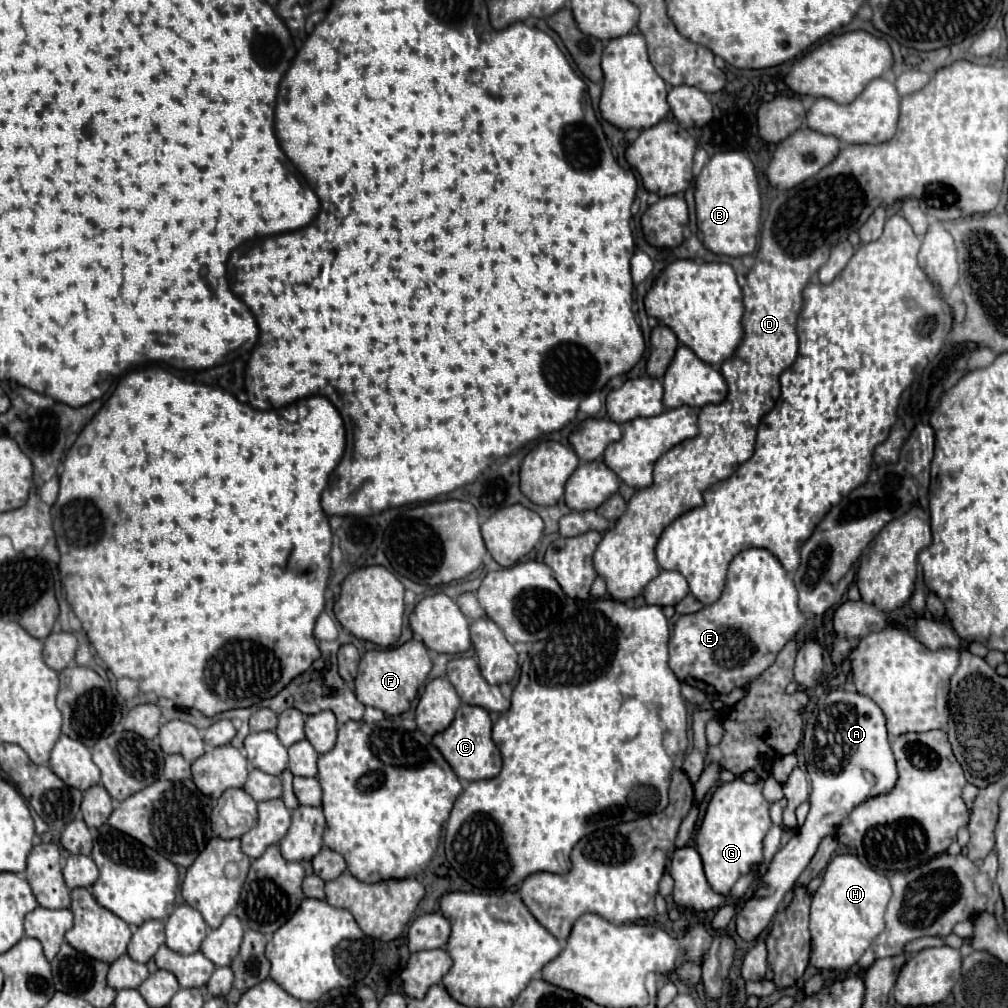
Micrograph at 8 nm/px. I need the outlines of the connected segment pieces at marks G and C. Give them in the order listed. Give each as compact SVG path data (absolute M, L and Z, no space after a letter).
M734 779L732 783L722 783L714 791L696 833L696 851L702 857L706 879L716 893L730 893L730 887L740 875L748 873L752 865L762 859L762 839L772 827L768 807L770 803L764 799L760 783L748 785L742 779Z
M462 705L458 709L452 725L446 731L436 733L432 743L440 749L440 753L444 755L444 759L448 761L448 765L460 779L464 779L464 781L492 779L500 773L502 759L500 759L500 751L492 743L490 731L492 731L492 719L486 709L474 707L474 705Z

